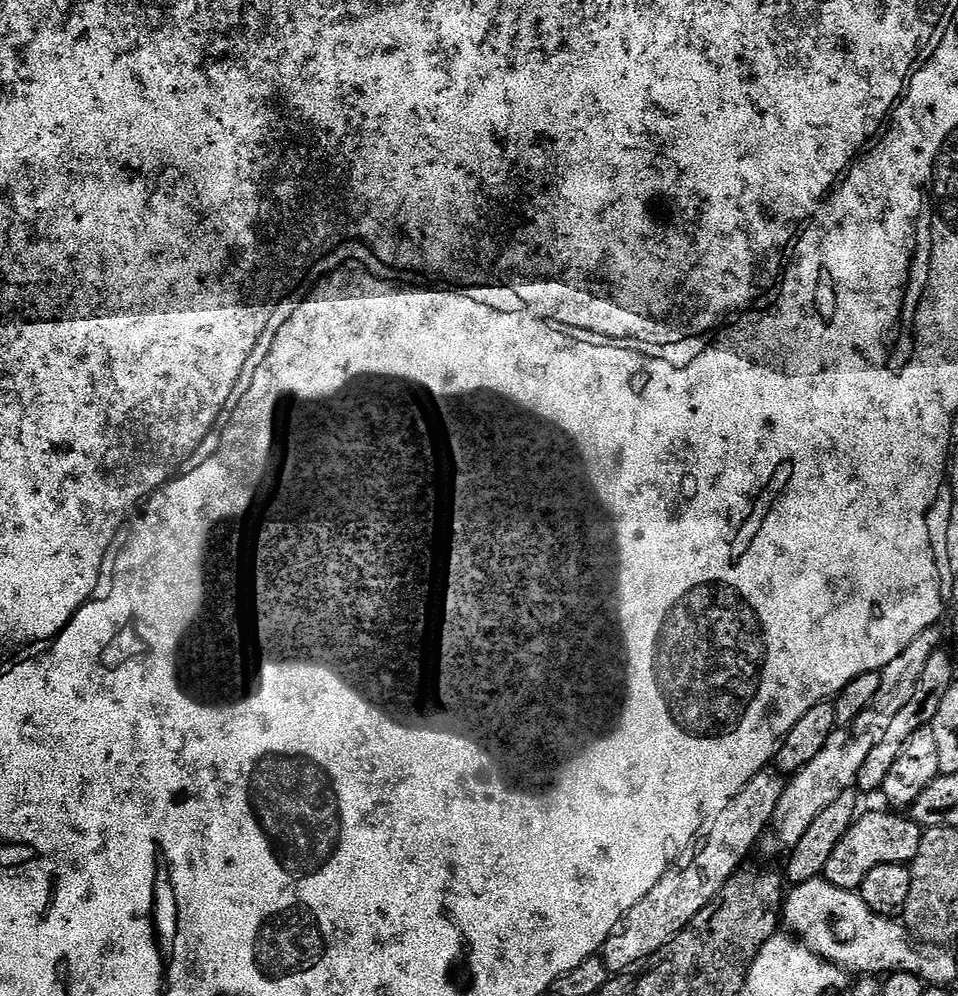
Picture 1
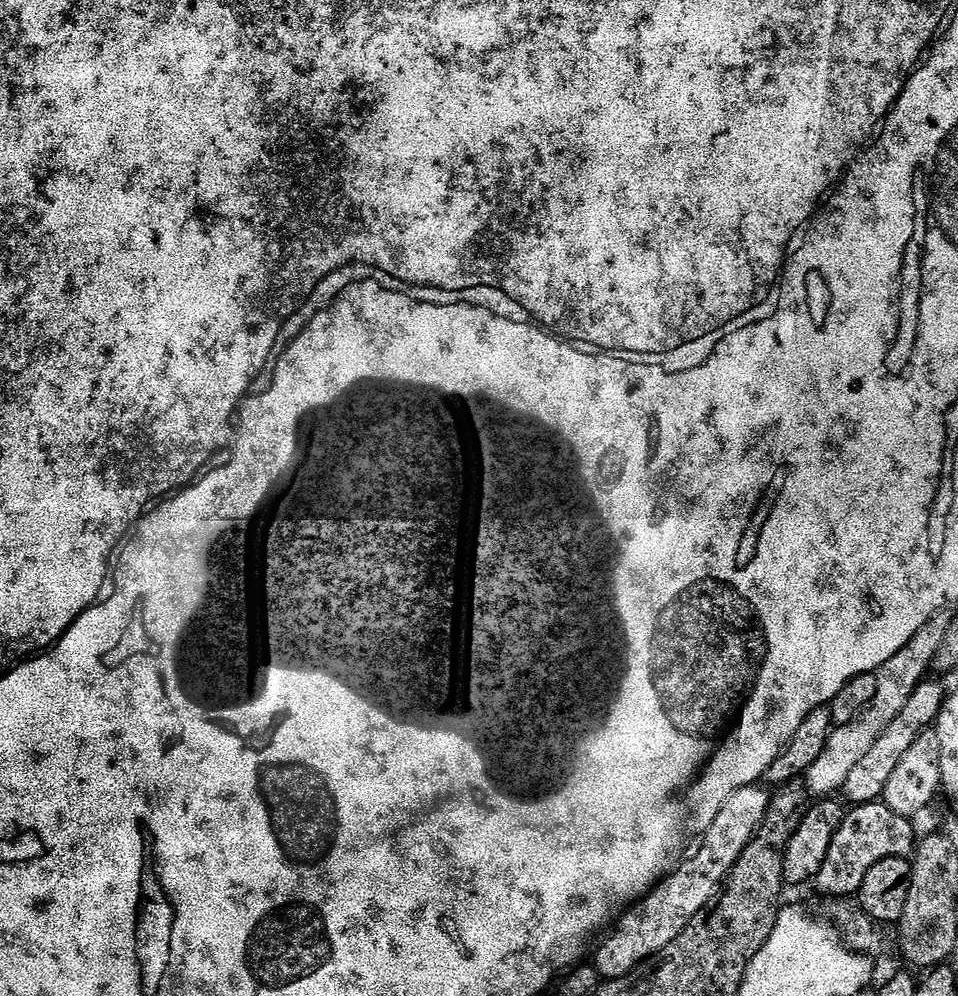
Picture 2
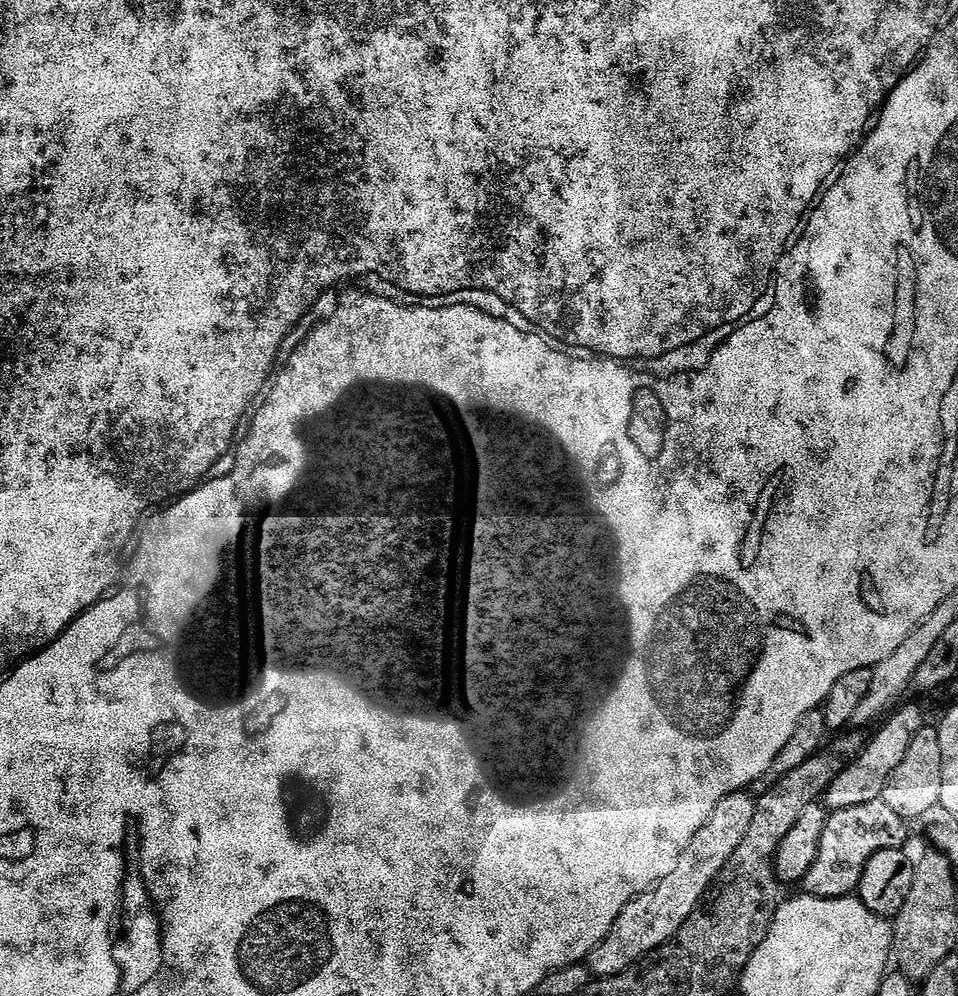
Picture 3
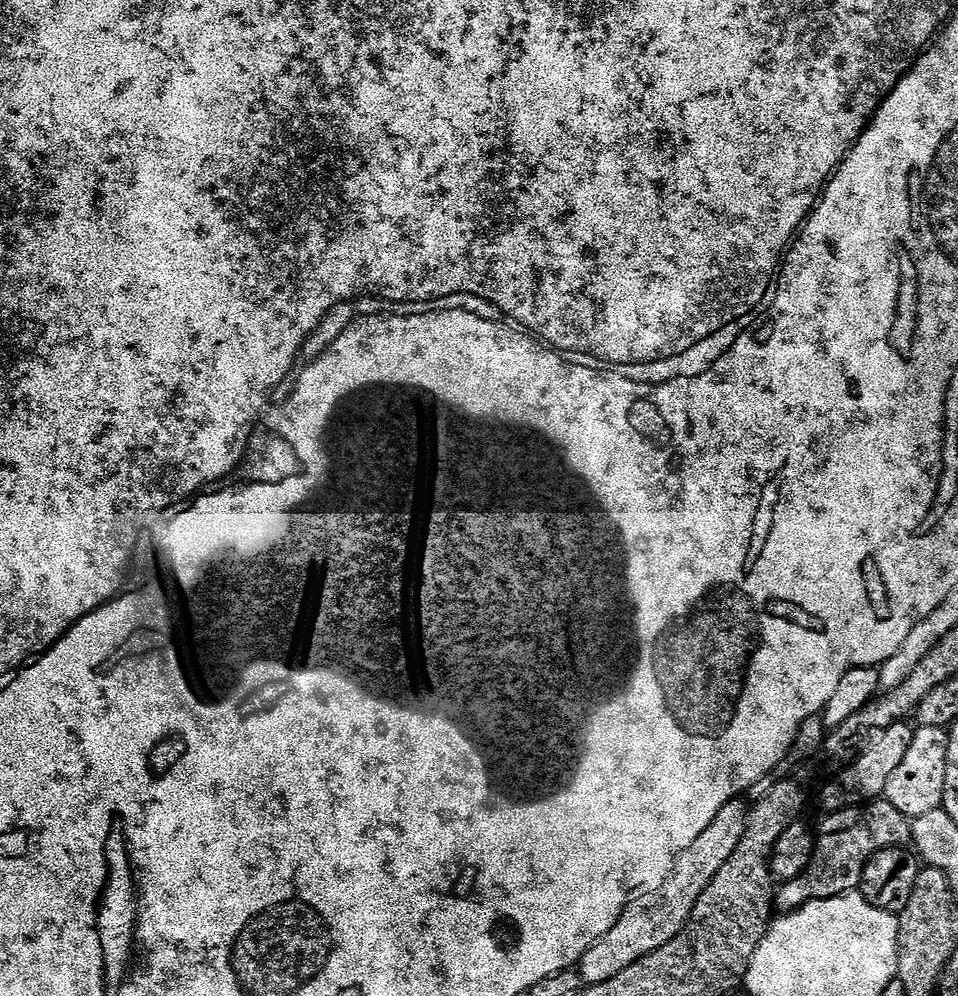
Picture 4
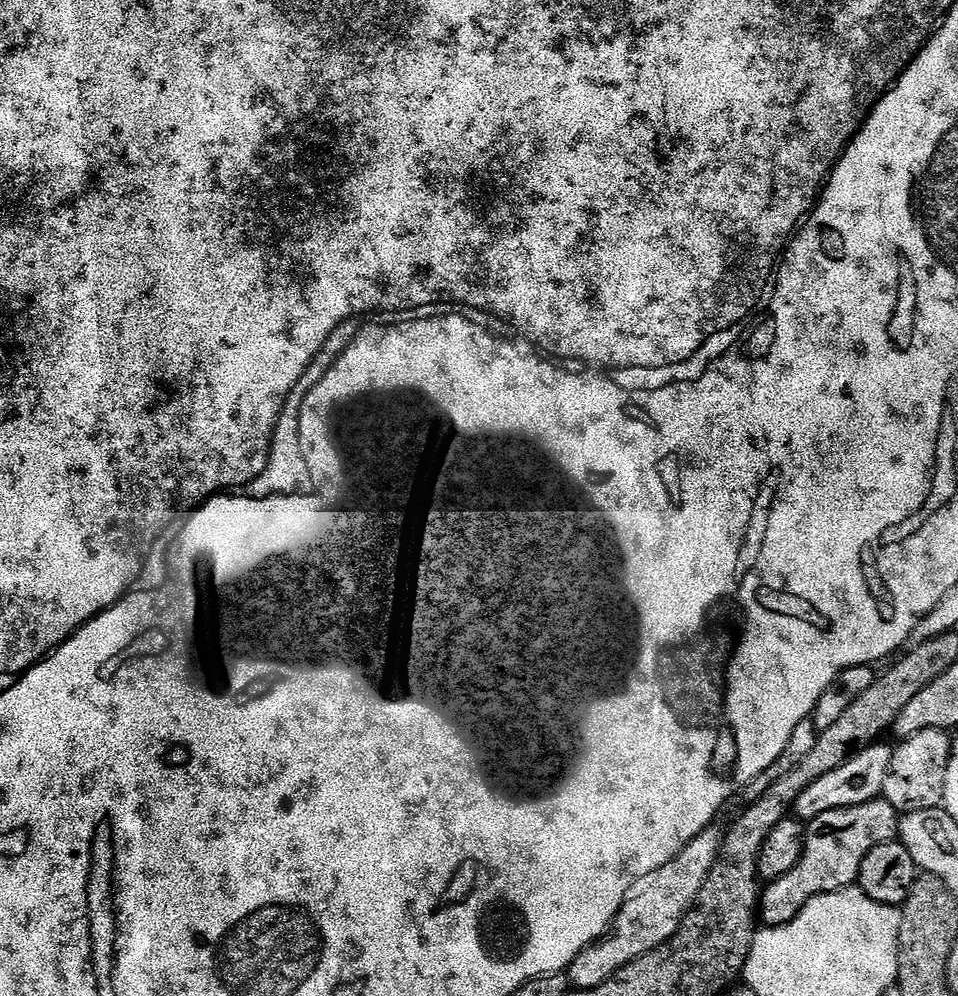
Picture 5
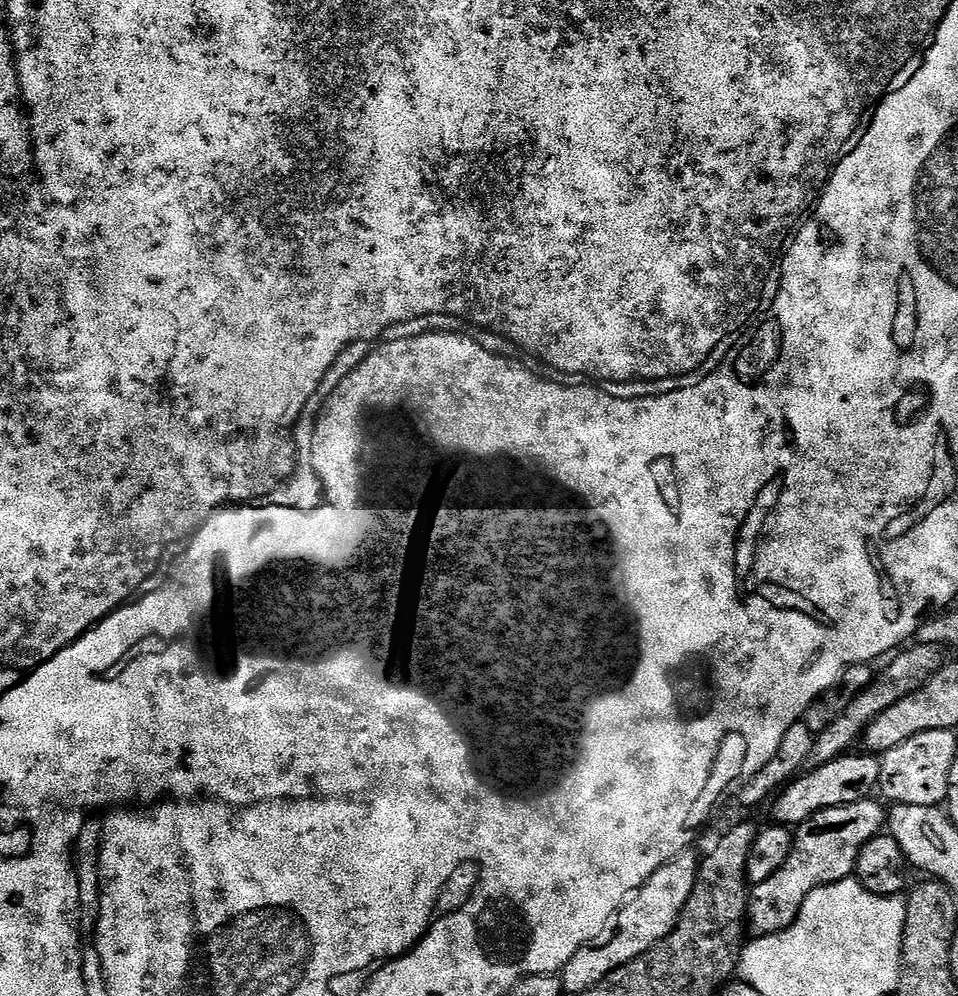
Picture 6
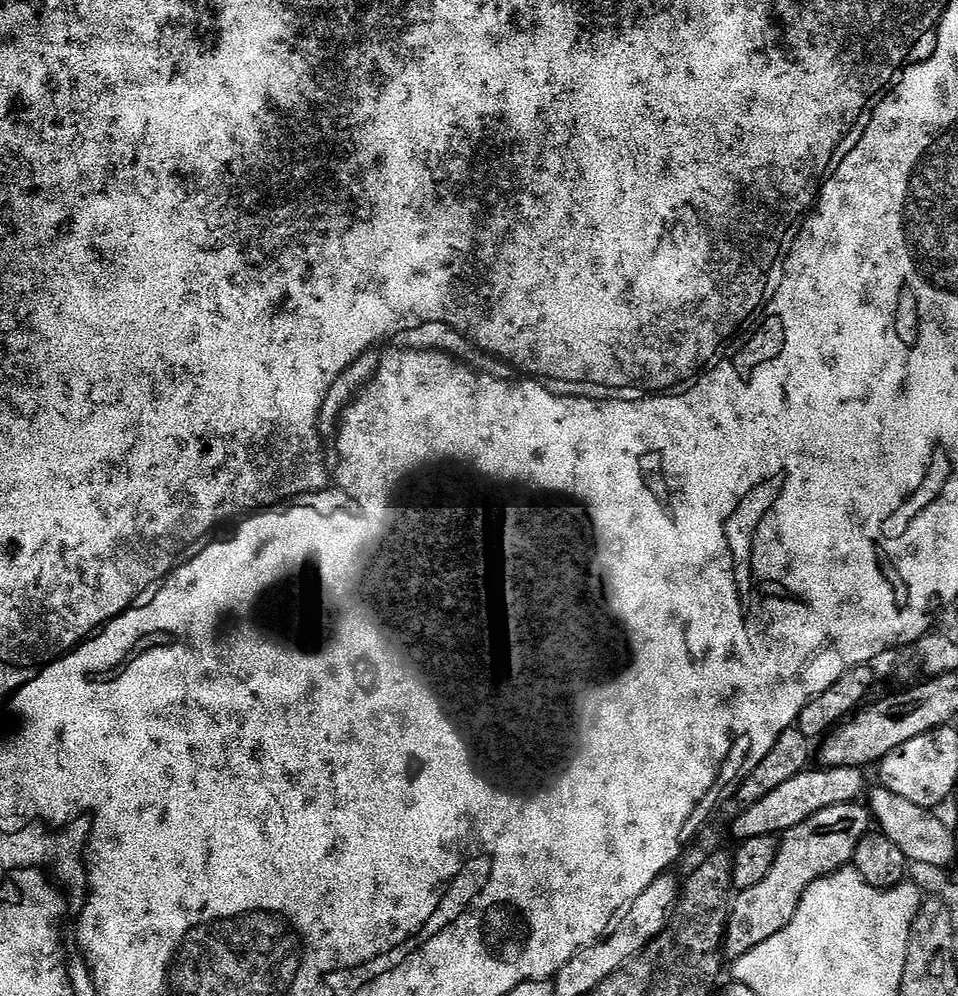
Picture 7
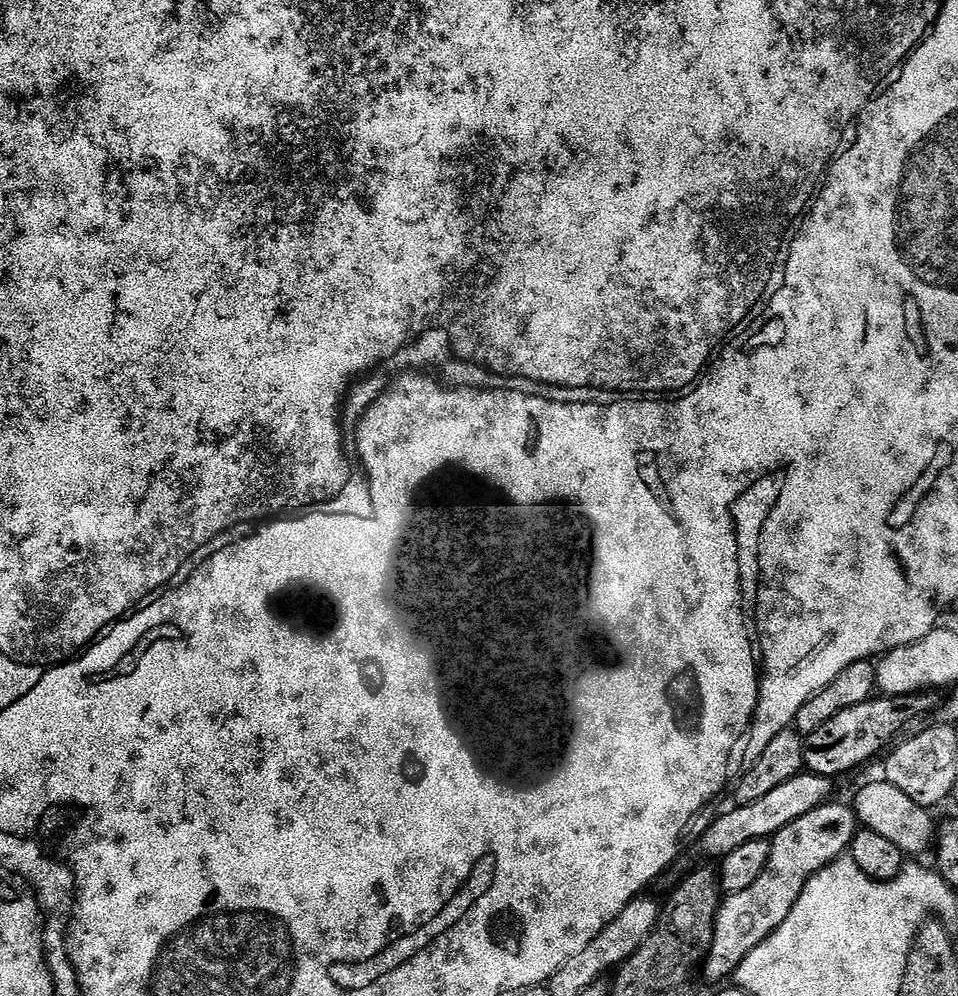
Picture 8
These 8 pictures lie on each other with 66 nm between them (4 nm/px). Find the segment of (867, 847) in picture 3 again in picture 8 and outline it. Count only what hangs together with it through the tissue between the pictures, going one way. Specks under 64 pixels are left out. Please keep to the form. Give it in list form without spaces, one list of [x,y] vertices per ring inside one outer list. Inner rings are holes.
[[[829,802],[821,808],[815,808],[798,822],[790,822],[790,826],[782,826],[776,835],[771,837],[770,862],[766,862],[766,870],[762,870],[758,882],[747,890],[725,895],[720,901],[720,909],[714,922],[714,938],[704,957],[702,976],[708,980],[724,980],[735,977],[738,966],[786,918],[790,918],[790,910],[798,902],[806,882],[814,874],[818,874],[835,860],[841,859],[851,849],[852,839],[858,831],[856,813],[844,804]]]

